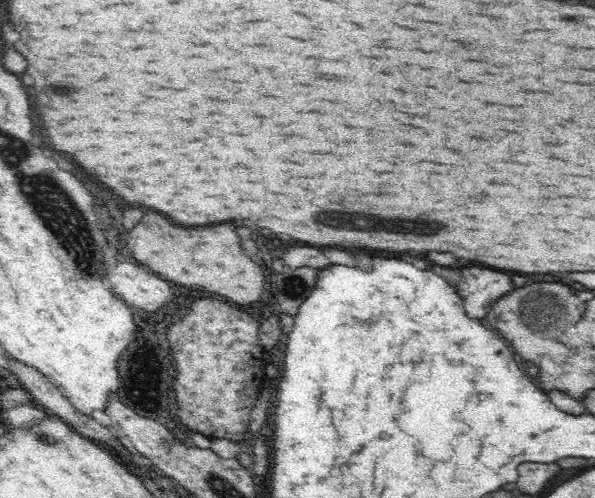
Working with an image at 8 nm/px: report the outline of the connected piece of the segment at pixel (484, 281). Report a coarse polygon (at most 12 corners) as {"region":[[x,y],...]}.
{"region":[[464,268],[458,286],[468,316],[482,318],[514,290],[508,274]]}

